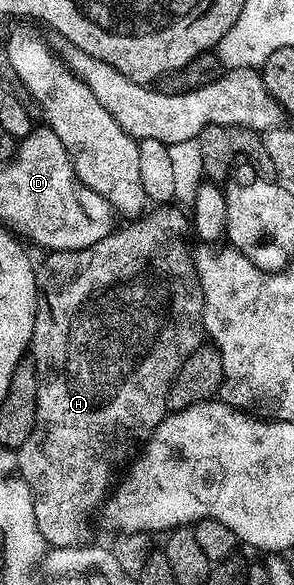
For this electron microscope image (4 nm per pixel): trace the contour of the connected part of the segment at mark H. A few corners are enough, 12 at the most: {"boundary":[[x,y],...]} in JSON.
{"boundary":[[155,205],[35,272],[17,475],[51,547],[168,414],[205,339]]}

